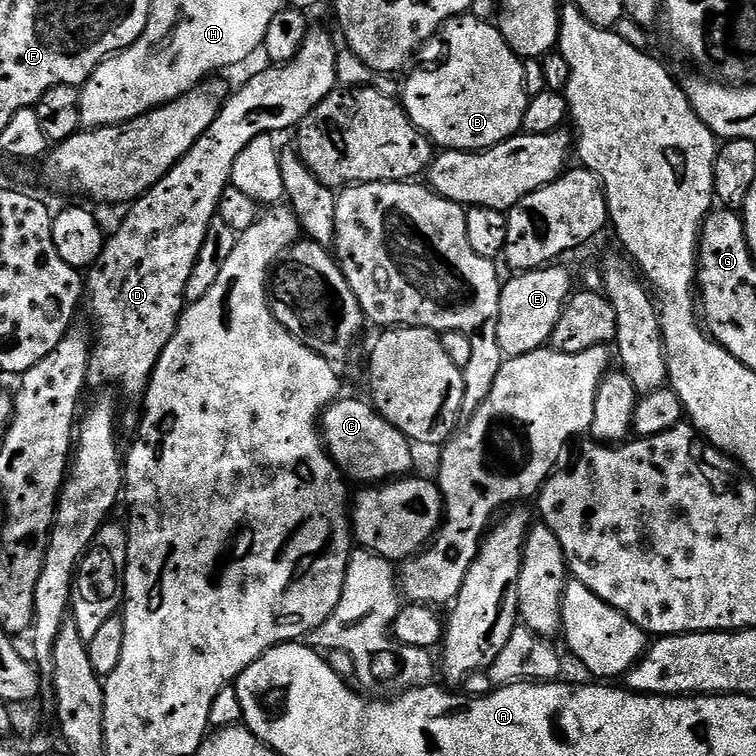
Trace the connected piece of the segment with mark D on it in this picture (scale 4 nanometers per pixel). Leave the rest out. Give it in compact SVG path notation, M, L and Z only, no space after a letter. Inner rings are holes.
M309 31L306 42L302 44L302 50L288 64L277 64L268 67L264 73L258 74L256 78L250 78L249 81L243 82L240 89L233 91L228 99L220 106L220 113L214 118L214 122L206 130L206 134L202 134L202 138L198 138L198 142L194 142L194 146L184 157L174 165L154 187L145 192L131 205L132 208L124 216L124 221L116 228L116 233L109 235L104 241L104 249L98 258L98 262L87 269L86 272L86 308L92 311L92 316L96 319L96 324L100 327L100 333L94 336L92 345L92 357L88 363L88 384L91 387L100 388L103 384L117 384L122 391L128 396L143 397L148 390L148 384L152 381L152 375L156 369L158 358L162 354L162 350L166 350L166 346L170 342L170 338L174 338L176 333L176 323L180 320L180 313L186 307L184 295L186 294L186 282L190 282L190 274L194 270L194 262L198 262L198 254L202 250L202 242L206 242L206 230L210 230L210 222L217 219L220 211L220 199L222 194L232 183L232 171L234 170L234 162L238 158L238 154L242 154L242 150L246 150L246 146L250 146L250 142L254 142L254 138L259 136L272 136L276 132L284 132L295 129L308 115L315 110L321 102L327 98L330 93L337 91L336 84L336 48L330 42L328 36L324 32Z

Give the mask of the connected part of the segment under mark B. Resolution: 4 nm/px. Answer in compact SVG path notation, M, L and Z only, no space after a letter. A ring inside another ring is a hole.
M471 14L456 16L453 20L447 20L447 22L425 42L424 47L421 48L418 53L418 60L421 60L421 64L418 65L416 69L413 67L411 71L407 73L409 76L408 81L404 84L402 103L406 114L414 122L414 126L418 126L418 130L423 132L437 149L451 150L454 152L479 152L486 148L492 148L495 144L501 144L502 141L509 140L511 136L515 136L521 131L524 123L524 111L530 99L528 92L524 89L524 60L517 56L509 44L504 41L499 27L497 27L495 23L479 20L471 16Z

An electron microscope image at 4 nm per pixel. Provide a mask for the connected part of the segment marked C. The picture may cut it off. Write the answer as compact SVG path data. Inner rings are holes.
M341 398L333 402L324 411L322 435L332 461L349 481L365 480L365 485L372 486L377 482L392 482L411 473L408 471L412 468L413 441L382 418L367 399Z

